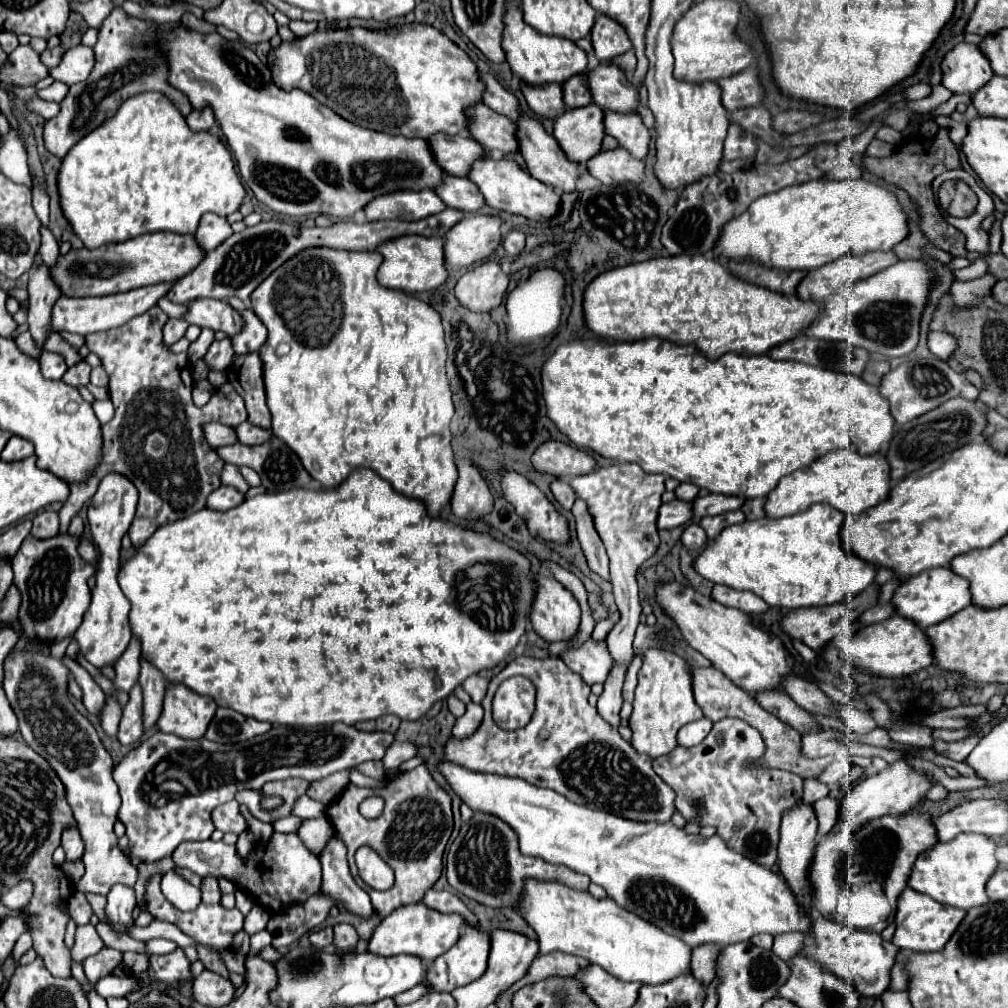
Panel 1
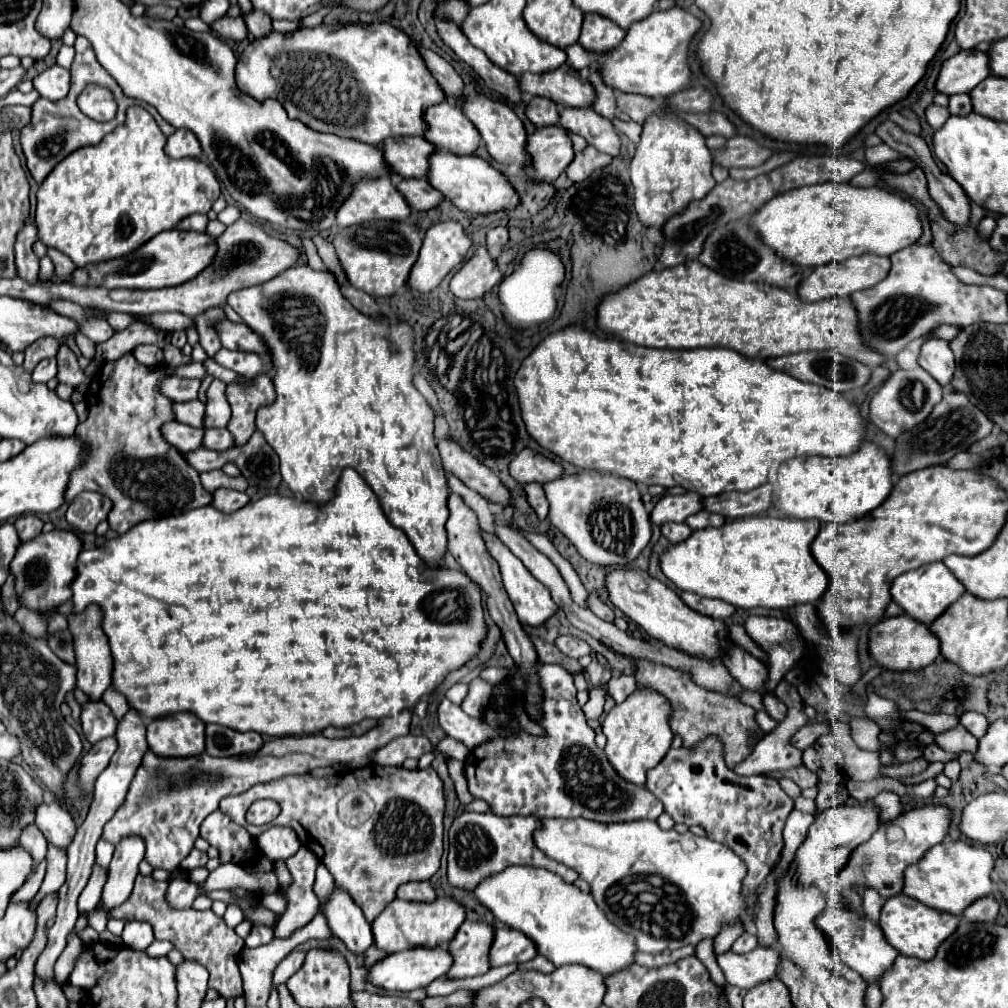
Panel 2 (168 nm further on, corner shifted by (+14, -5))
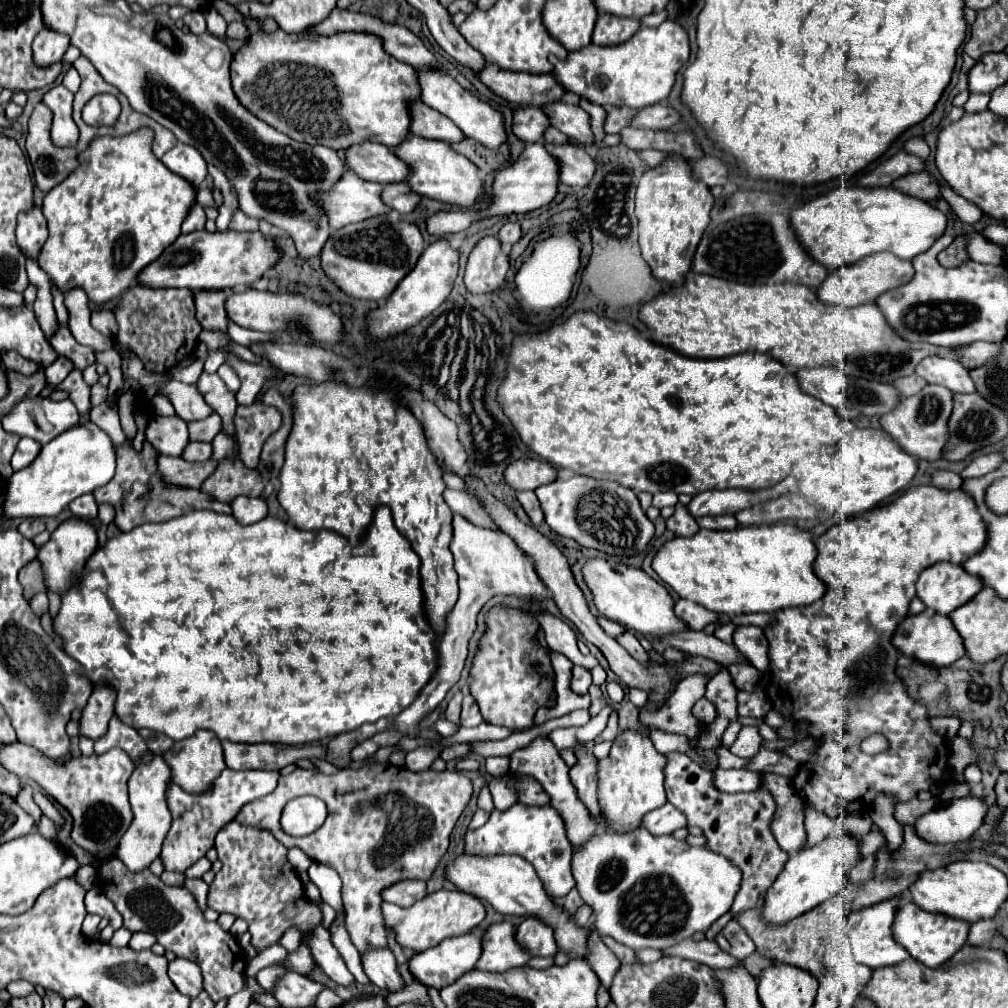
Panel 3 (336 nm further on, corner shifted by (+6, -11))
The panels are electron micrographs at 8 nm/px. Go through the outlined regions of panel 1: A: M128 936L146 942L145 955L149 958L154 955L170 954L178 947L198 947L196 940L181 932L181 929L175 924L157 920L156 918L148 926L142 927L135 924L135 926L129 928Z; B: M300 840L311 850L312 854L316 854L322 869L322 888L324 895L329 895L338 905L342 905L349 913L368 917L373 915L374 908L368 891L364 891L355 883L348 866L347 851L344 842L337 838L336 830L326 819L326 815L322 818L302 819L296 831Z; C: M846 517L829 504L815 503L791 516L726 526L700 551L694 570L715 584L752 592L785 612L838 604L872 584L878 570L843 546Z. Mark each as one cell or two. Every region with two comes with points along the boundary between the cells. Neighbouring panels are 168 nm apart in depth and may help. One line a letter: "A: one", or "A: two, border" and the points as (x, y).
A: two, border (146, 942), (150, 938), (162, 937), (173, 940), (179, 946)
B: two, border (329, 822), (327, 824), (329, 835), (317, 855)
C: one

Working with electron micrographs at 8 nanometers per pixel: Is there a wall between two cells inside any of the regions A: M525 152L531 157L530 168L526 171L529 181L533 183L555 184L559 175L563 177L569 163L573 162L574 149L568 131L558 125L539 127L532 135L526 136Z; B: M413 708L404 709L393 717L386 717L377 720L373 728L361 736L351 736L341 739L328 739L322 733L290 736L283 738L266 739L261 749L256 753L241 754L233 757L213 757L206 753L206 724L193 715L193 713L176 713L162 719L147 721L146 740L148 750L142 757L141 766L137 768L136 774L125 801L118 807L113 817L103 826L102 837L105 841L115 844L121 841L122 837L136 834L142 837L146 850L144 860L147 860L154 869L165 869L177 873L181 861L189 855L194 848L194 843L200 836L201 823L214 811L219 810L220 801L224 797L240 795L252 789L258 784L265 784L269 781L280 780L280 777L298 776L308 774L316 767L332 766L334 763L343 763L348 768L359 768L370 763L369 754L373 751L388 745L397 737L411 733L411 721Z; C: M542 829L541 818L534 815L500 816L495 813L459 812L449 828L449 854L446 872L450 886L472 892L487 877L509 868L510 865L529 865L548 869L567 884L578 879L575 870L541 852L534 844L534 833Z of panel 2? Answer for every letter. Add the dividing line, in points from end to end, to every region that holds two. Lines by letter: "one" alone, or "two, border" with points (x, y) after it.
A: one
B: two, border (148, 750), (150, 749), (158, 756), (166, 757), (197, 756), (203, 751), (205, 752)
C: one

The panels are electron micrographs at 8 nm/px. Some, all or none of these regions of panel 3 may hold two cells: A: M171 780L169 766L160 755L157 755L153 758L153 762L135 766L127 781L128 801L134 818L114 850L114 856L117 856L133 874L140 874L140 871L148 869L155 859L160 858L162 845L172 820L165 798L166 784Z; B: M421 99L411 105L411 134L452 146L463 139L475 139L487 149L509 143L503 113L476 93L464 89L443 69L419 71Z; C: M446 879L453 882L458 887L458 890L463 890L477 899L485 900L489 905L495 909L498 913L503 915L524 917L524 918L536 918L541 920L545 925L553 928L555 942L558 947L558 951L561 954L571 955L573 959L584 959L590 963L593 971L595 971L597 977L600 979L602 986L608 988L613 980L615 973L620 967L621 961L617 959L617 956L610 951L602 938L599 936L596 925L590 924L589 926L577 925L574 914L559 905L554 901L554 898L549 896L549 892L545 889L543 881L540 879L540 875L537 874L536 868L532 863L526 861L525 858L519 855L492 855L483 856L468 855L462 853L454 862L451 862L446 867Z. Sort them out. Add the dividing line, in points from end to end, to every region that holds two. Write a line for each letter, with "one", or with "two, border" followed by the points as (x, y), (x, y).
A: one
B: two, border (419, 100), (444, 114), (466, 137)
C: two, border (589, 925), (589, 952), (586, 959)

